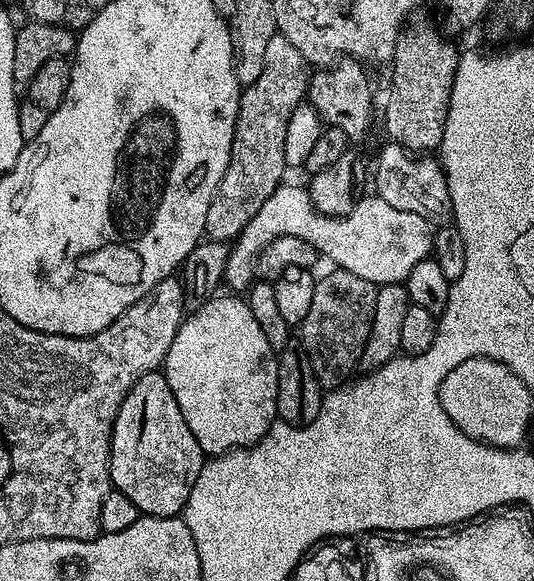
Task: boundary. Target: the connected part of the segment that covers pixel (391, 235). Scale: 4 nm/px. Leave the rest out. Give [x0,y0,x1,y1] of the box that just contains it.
[247,182,423,286]

